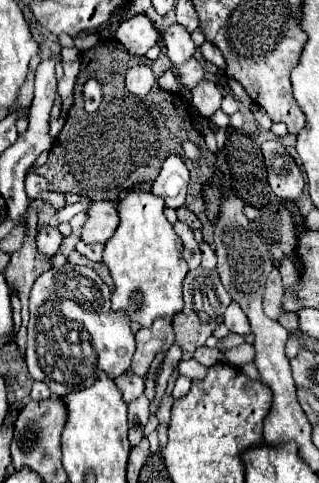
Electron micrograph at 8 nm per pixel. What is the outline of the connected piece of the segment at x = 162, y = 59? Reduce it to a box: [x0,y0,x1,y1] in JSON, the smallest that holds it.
[153,38,173,78]

